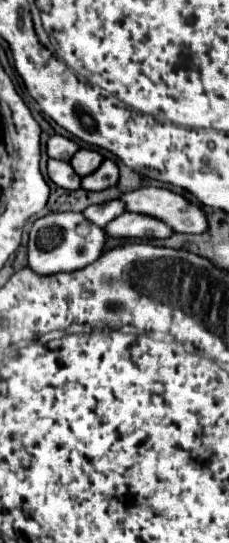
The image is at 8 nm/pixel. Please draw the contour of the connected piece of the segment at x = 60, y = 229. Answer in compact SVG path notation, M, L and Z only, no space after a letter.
M50 213L34 221L28 241L28 267L38 275L70 273L84 269L102 255L104 231L94 223L88 223L82 213Z

